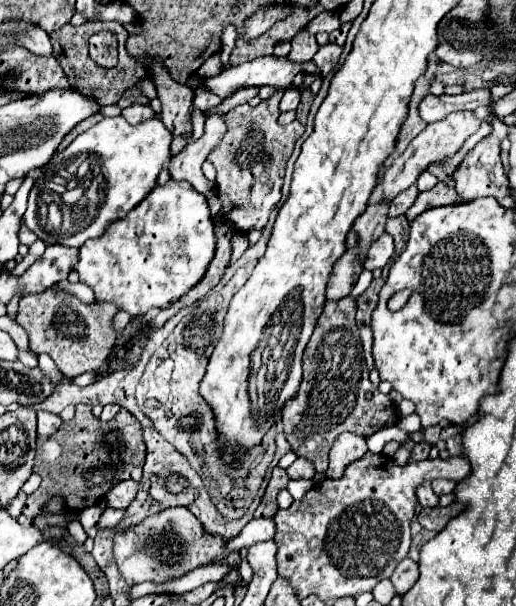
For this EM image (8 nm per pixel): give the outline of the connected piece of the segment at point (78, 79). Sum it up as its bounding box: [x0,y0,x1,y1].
[49,21,147,106]

